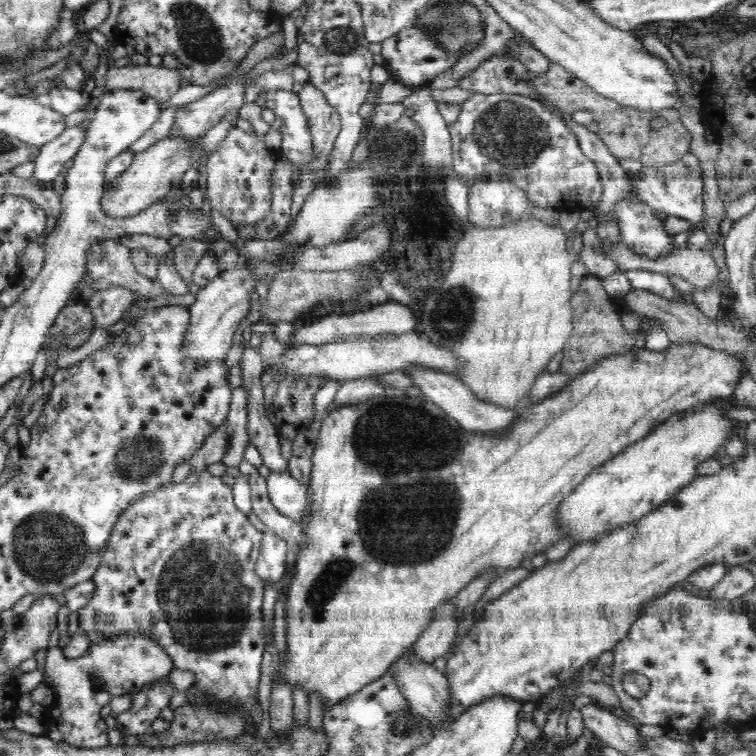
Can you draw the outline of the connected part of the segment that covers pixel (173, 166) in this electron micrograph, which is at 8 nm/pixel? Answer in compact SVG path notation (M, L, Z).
M222 119L193 143L180 137L166 137L148 149L137 152L132 164L118 175L118 178L107 180L103 185L102 200L100 200L102 211L112 218L126 218L146 210L151 204L170 194L171 183L174 180L181 180L184 173L192 168L192 164L200 160L202 154L212 154L220 146L220 142L228 136L228 130L234 126Z

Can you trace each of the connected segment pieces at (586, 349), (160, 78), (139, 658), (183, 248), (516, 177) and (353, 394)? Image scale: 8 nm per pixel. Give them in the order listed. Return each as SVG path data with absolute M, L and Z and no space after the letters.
M587 276L580 280L579 288L574 298L571 298L573 309L573 332L568 343L563 348L560 372L576 376L590 370L602 362L604 358L614 353L624 353L633 349L636 344L629 331L622 325L619 306L616 298L610 298L604 289L604 284L597 276Z
M129 64L110 66L105 74L105 88L110 90L141 90L160 103L169 101L180 90L180 74L164 65Z
M122 632L118 635L106 636L106 642L100 636L99 640L88 648L84 656L76 659L68 659L62 652L62 645L47 648L47 660L44 674L47 676L47 684L57 695L53 705L54 716L58 721L56 726L52 726L46 736L56 742L75 745L78 748L96 748L108 746L108 729L104 720L100 717L100 709L106 706L113 696L122 696L139 691L143 684L155 678L166 676L175 668L172 659L167 655L164 648L158 646L153 640L141 634L133 632Z
M182 239L182 242L173 248L173 263L184 282L193 282L194 270L199 260L208 253L208 243L202 239Z
M474 93L470 95L466 102L462 103L460 114L454 122L449 126L450 136L452 137L452 158L453 167L456 174L466 185L471 187L476 184L478 179L482 178L501 178L507 176L516 186L519 186L526 194L532 204L540 206L540 208L552 209L559 212L566 213L580 213L586 208L593 208L601 199L603 193L602 181L600 181L600 175L596 163L592 162L579 147L576 134L571 132L565 125L565 122L558 118L555 114L552 114L542 103L535 99L530 99L530 96L522 96L521 94L478 94Z
M370 377L341 382L335 399L327 408L325 414L332 414L334 410L338 410L338 408L342 408L342 406L356 404L360 401L364 401L368 397L378 397L382 394L384 388L386 388L386 386L382 386L381 382Z

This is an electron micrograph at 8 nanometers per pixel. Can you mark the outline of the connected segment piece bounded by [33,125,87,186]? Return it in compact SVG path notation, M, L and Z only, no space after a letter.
M86 126L66 127L58 138L43 144L36 156L33 176L42 186L51 186L52 181L60 172L63 164L72 160L86 138Z

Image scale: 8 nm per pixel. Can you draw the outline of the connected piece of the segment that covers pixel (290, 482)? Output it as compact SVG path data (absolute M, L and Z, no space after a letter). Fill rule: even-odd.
M287 470L270 473L267 477L267 491L271 503L282 513L295 521L302 520L309 511L307 506L307 485L296 480Z

